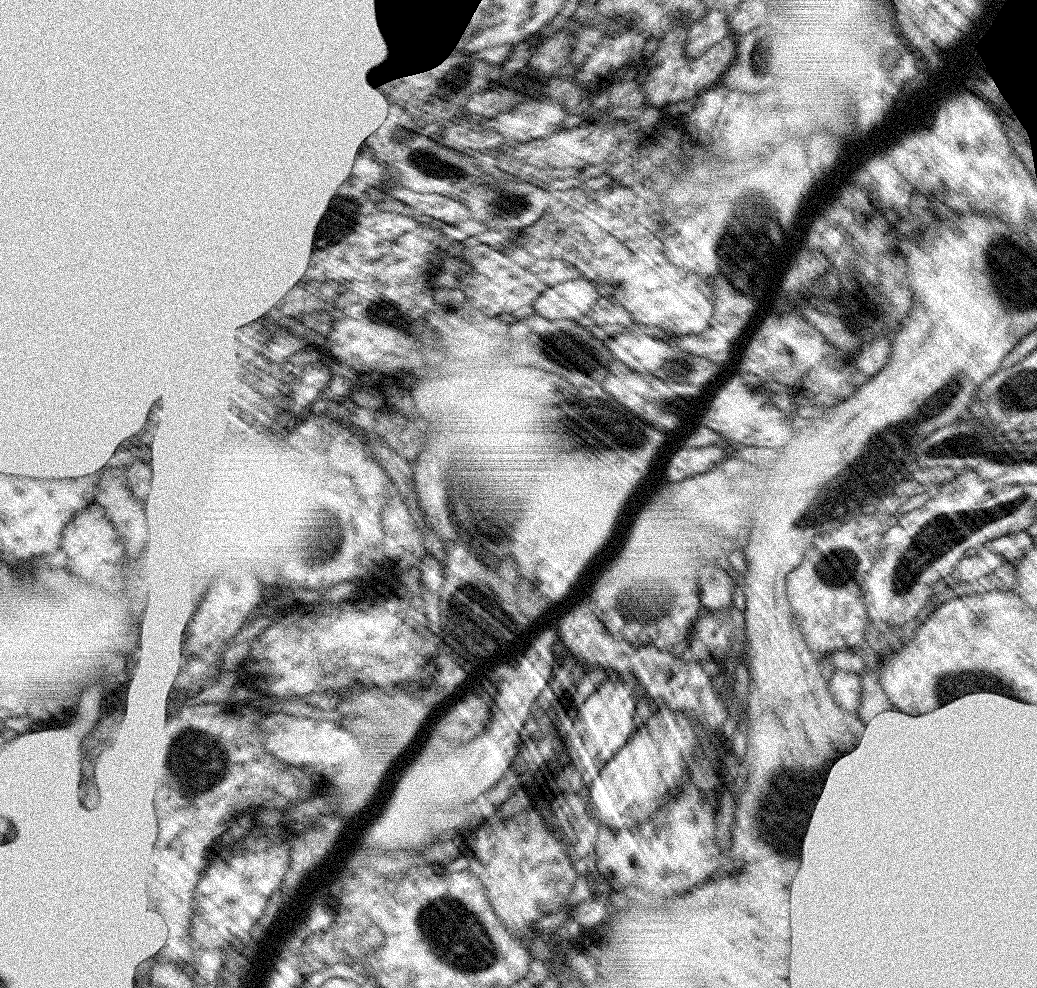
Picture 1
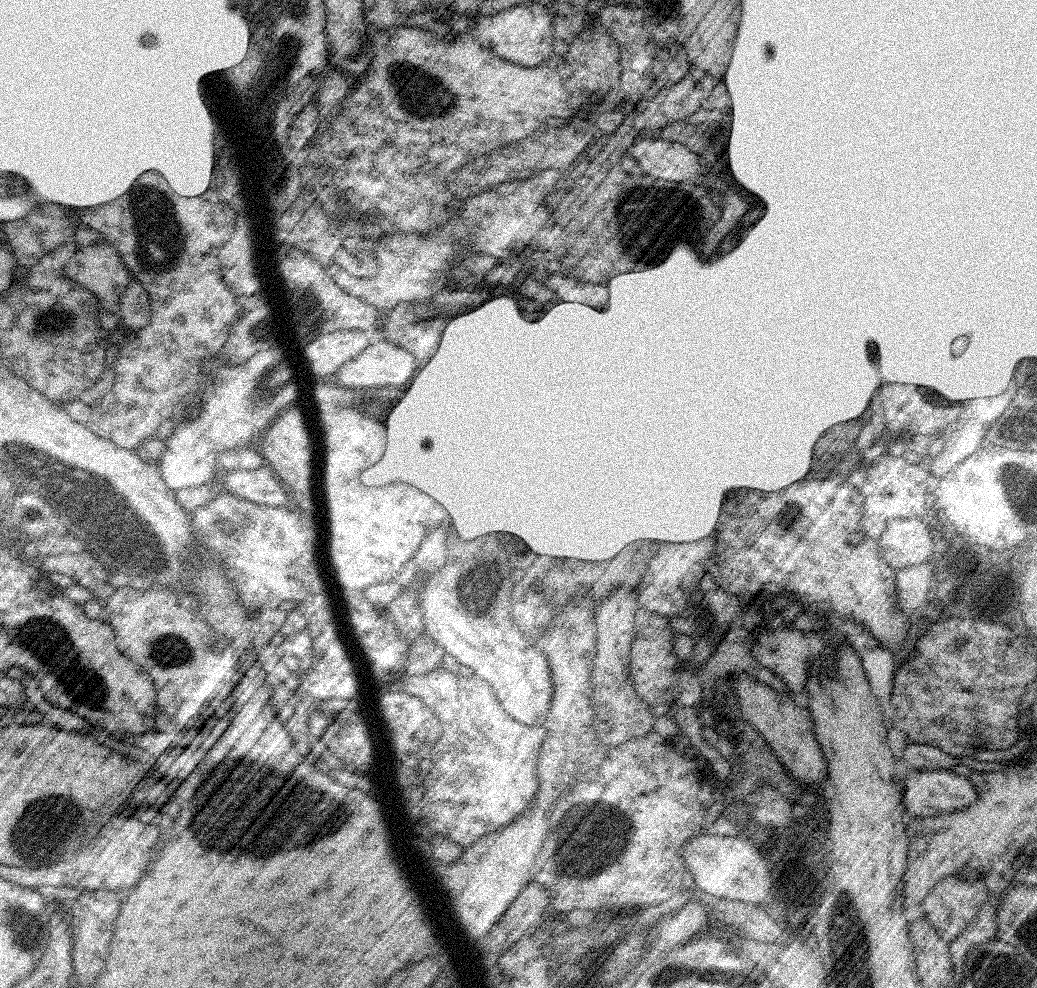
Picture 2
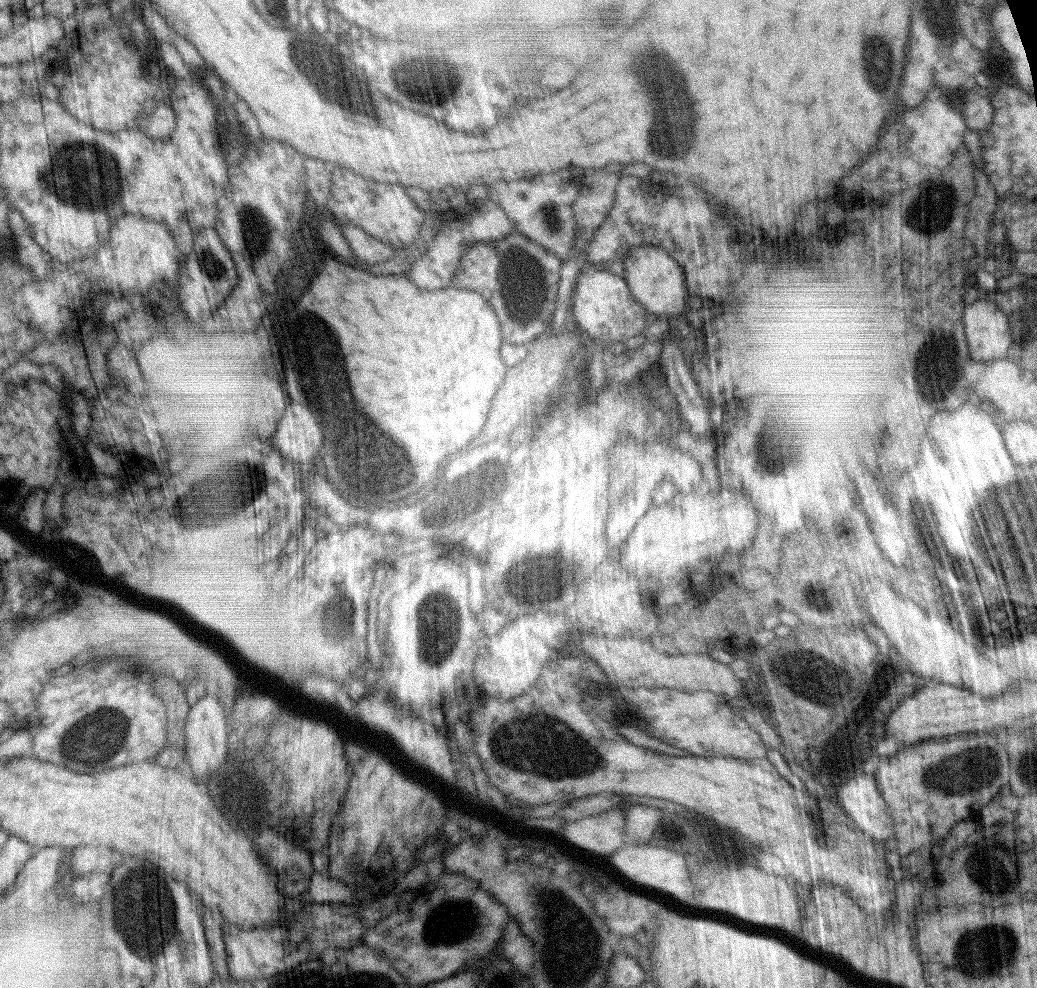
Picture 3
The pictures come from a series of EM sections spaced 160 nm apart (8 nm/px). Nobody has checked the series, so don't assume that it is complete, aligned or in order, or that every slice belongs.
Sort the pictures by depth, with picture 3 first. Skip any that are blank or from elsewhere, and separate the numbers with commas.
3, 1, 2

